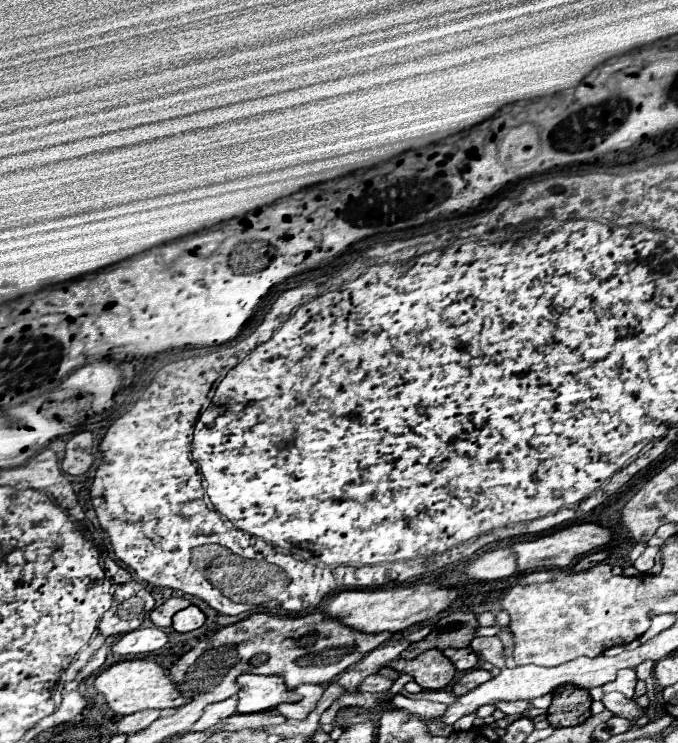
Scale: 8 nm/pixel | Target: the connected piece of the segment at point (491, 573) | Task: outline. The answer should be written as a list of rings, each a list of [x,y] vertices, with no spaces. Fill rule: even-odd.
[[[494,549],[478,557],[466,569],[466,575],[472,579],[502,579],[518,573],[516,571],[516,555],[510,549]]]

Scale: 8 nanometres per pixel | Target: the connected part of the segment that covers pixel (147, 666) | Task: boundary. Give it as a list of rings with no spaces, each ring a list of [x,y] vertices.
[[[126,659],[120,661],[106,671],[102,671],[96,681],[96,689],[104,693],[108,705],[118,715],[130,715],[144,709],[166,709],[166,707],[182,707],[190,699],[184,697],[170,675],[164,673],[164,667],[152,659]]]

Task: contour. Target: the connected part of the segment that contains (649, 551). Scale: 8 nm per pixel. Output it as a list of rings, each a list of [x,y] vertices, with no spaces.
[[[646,547],[646,551],[634,561],[634,567],[636,567],[640,573],[648,573],[648,571],[652,569],[652,565],[654,565],[654,557],[656,557],[656,553],[658,553],[658,549],[654,549],[654,547]]]

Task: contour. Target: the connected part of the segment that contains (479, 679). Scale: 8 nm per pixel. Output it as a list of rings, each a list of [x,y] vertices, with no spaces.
[[[476,667],[476,669],[470,669],[470,671],[466,671],[464,675],[458,677],[458,681],[452,685],[452,691],[454,691],[456,695],[464,695],[464,693],[472,691],[474,687],[482,685],[482,683],[488,681],[488,679],[492,679],[490,671],[484,671],[484,669],[478,669],[478,667]]]

